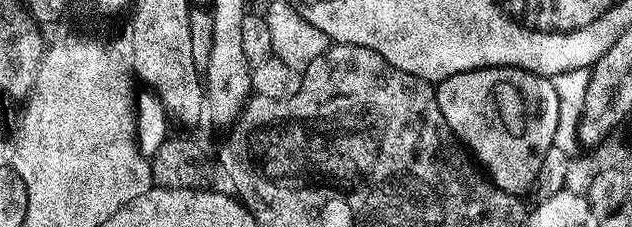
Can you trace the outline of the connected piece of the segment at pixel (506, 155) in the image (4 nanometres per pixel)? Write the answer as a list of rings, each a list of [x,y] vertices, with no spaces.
[[[475,69],[450,75],[450,79],[439,82],[435,90],[438,107],[442,107],[442,119],[446,119],[456,140],[466,146],[467,152],[475,158],[488,180],[507,193],[527,194],[534,179],[538,179],[538,170],[542,168],[546,151],[556,144],[558,95],[554,92],[552,80],[521,69]]]

